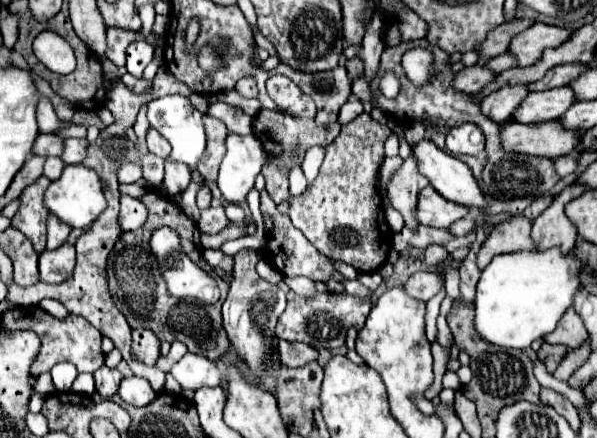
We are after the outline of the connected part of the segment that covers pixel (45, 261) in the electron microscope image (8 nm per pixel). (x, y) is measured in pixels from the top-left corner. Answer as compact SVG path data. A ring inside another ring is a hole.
M63 243L53 251L43 251L39 255L39 281L43 283L63 283L71 277L75 267L75 247Z

